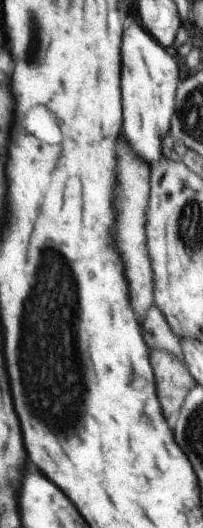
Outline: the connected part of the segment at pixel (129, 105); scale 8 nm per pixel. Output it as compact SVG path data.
M133 22L127 28L127 40L123 40L123 136L131 140L131 148L150 166L161 158L163 138L170 131L175 114L179 83L175 57L145 28Z

